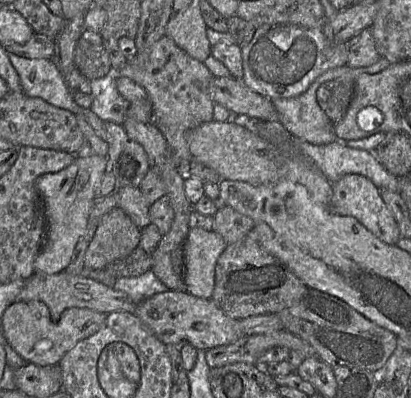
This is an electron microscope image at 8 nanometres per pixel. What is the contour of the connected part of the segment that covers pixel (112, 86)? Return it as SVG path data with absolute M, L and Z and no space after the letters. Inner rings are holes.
M112 68L105 77L90 80L90 94L93 97L90 110L104 122L110 121L122 125L130 102L123 98L117 90L118 76L119 71Z

